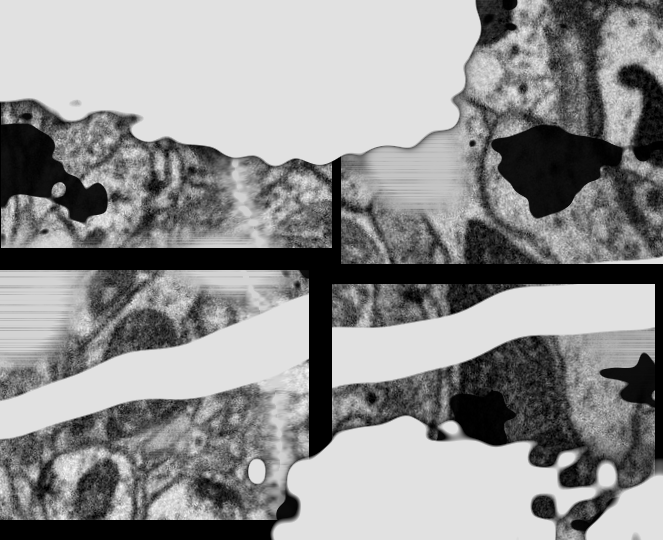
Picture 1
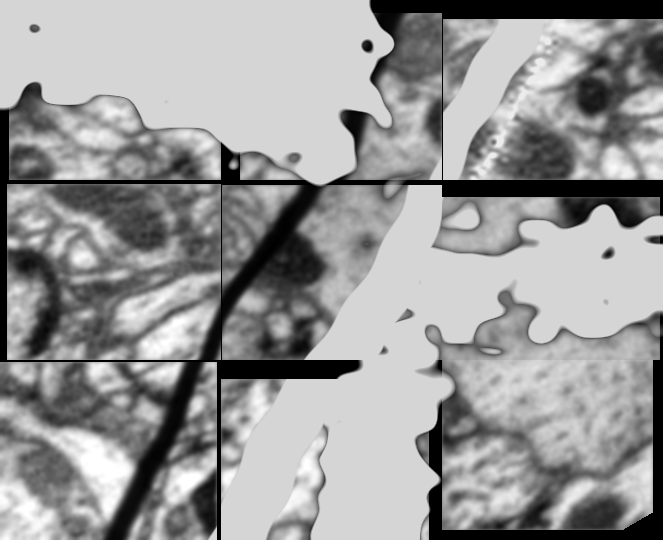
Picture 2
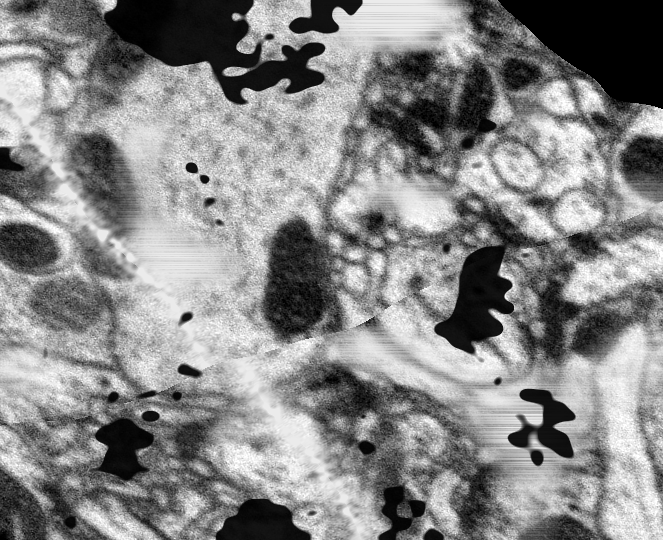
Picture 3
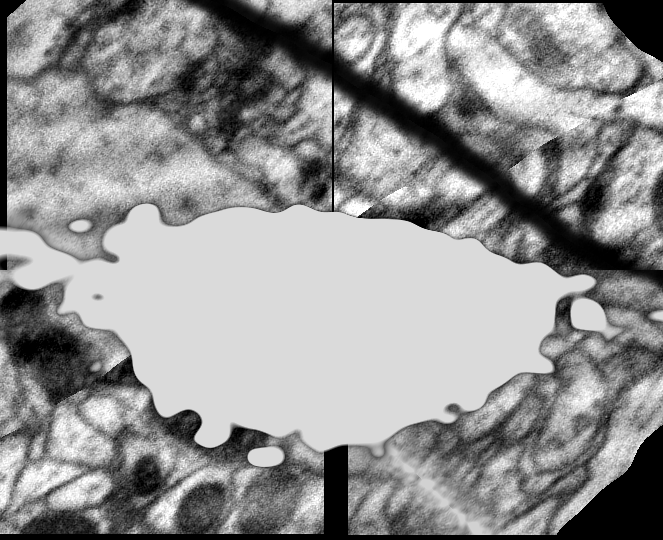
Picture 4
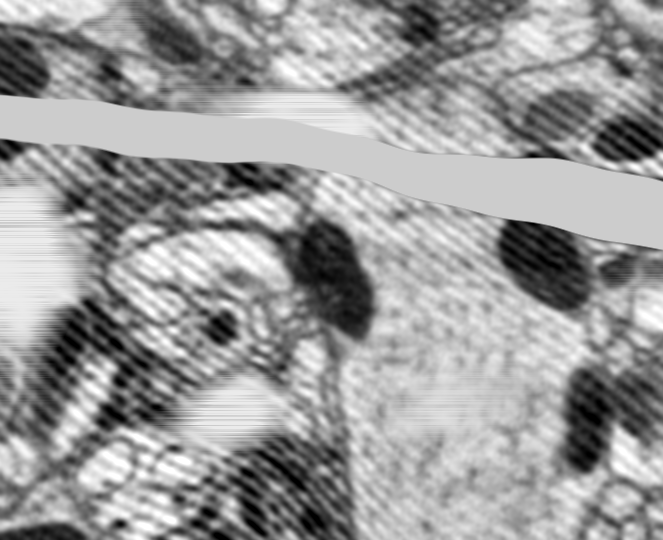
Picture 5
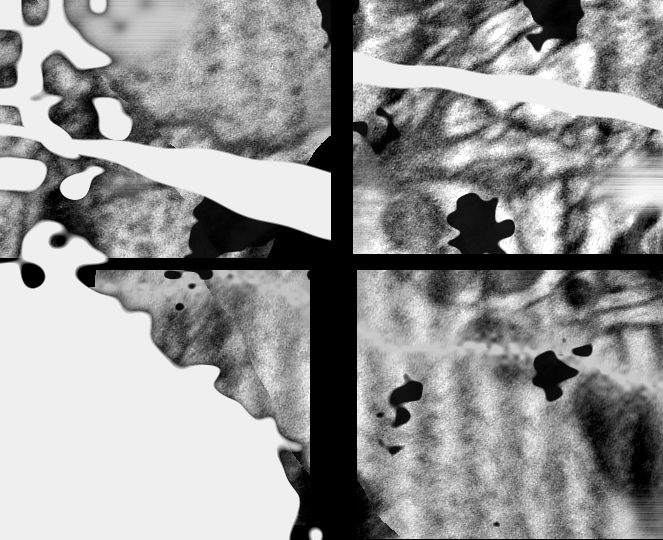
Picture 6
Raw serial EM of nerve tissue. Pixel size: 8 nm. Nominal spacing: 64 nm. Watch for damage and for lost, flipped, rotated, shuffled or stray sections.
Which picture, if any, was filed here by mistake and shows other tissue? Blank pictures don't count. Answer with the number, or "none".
1

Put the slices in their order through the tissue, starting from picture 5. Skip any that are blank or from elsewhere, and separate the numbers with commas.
5, 3, 4, 2, 6

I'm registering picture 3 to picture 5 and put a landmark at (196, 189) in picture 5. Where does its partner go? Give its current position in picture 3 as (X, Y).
(415, 404)

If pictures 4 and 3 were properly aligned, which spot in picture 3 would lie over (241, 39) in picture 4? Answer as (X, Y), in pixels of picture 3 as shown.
(457, 103)

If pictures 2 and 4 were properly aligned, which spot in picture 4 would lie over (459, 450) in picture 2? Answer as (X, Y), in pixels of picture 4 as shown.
(171, 80)

